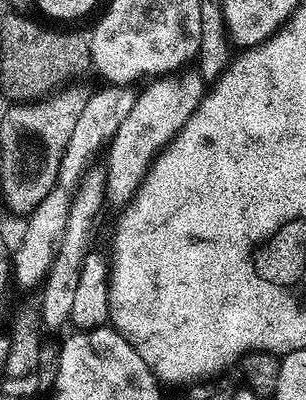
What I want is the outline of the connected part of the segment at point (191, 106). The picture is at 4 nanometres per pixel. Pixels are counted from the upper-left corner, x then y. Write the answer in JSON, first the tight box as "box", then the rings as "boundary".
{"box":[105,71,205,207],"boundary":[[[191,71],[188,77],[183,76],[167,75],[144,84],[144,89],[138,90],[133,109],[122,120],[105,153],[105,201],[108,206],[123,207],[133,200],[160,151],[179,134],[181,127],[185,127],[193,111],[197,111],[203,100],[205,82],[195,71]]]}

